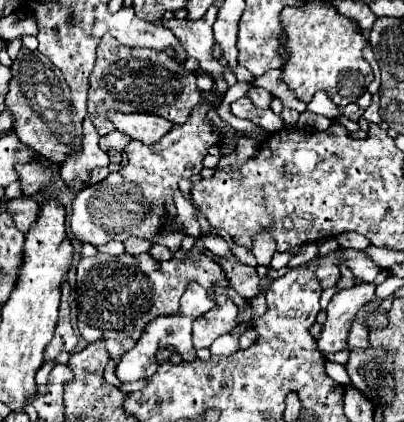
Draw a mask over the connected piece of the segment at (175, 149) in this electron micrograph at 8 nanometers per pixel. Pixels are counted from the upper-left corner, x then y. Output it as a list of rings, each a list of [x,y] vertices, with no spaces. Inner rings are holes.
[[[196,107],[184,125],[174,125],[156,145],[148,147],[140,141],[130,141],[124,149],[128,159],[124,169],[110,173],[100,185],[88,185],[74,195],[70,217],[74,237],[80,243],[90,243],[94,247],[100,247],[110,239],[124,243],[130,237],[138,237],[164,245],[172,253],[178,251],[186,231],[174,229],[176,205],[172,197],[178,191],[180,179],[190,179],[202,171],[202,159],[206,157],[208,147],[218,143],[204,113],[204,107]]]

